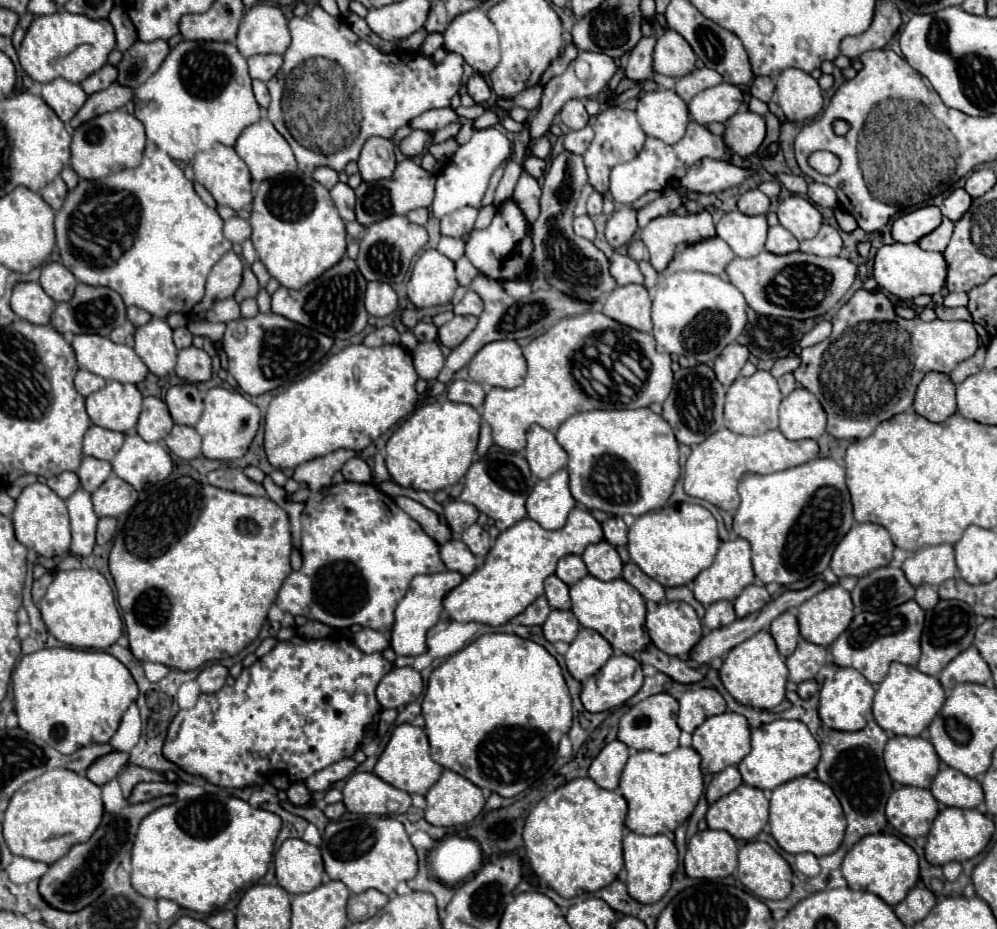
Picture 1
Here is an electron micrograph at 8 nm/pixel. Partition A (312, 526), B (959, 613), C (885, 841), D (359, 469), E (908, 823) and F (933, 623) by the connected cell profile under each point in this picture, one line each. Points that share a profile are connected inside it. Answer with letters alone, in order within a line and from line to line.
A
B F
C
D
E

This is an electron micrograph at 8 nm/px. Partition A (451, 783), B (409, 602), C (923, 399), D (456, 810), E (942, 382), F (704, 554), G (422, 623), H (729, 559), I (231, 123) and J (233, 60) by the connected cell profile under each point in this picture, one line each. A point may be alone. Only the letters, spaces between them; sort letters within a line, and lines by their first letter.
A D
B G
C E
F
H
I J

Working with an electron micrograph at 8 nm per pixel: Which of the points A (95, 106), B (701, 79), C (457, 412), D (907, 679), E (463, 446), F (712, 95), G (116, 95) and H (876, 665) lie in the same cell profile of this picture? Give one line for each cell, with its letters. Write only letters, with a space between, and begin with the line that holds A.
A G
B
C E
D
F
H

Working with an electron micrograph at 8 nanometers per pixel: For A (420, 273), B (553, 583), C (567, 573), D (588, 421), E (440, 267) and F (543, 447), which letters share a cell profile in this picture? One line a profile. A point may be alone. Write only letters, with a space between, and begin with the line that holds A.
A E
B
C
D
F

